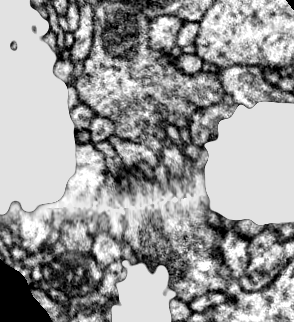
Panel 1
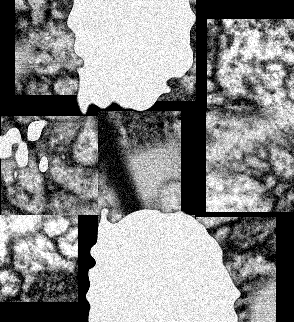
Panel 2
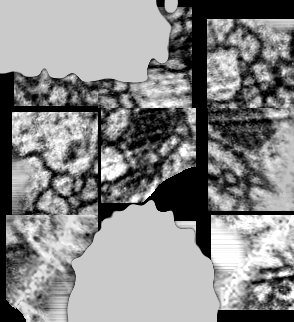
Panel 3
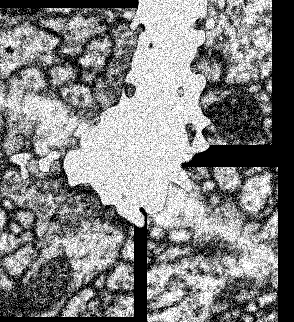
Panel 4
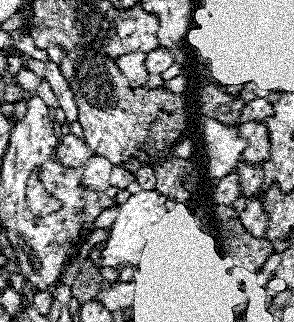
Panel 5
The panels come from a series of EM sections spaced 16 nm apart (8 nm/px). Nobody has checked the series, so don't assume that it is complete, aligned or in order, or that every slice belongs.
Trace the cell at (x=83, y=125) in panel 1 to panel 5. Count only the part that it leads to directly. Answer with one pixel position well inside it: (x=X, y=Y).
(x=121, y=177)

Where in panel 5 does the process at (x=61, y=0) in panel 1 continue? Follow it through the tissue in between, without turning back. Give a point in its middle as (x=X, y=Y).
(x=28, y=80)

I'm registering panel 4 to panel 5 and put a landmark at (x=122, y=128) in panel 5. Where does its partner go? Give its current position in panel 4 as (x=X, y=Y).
(x=84, y=240)

